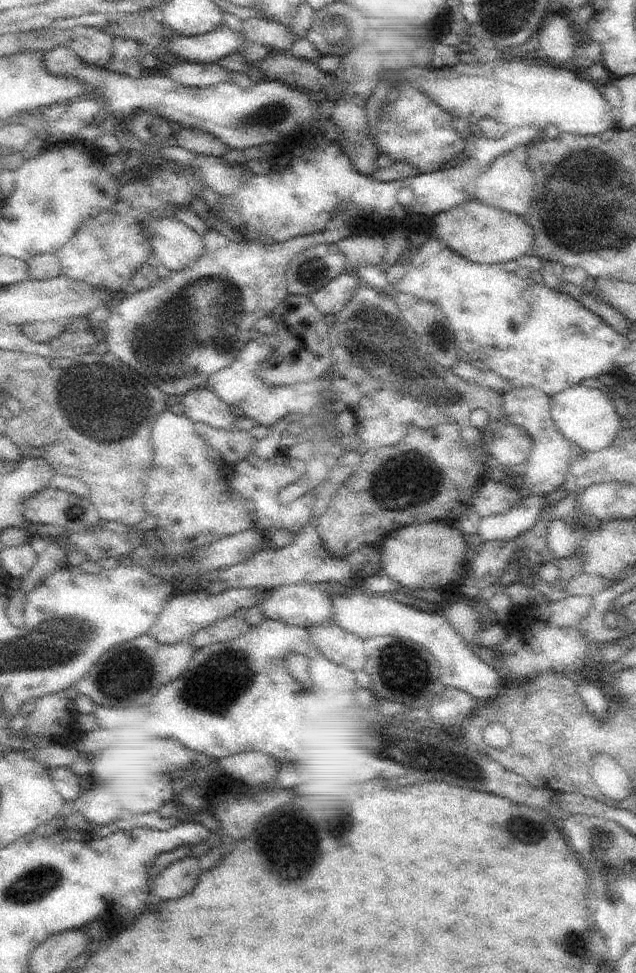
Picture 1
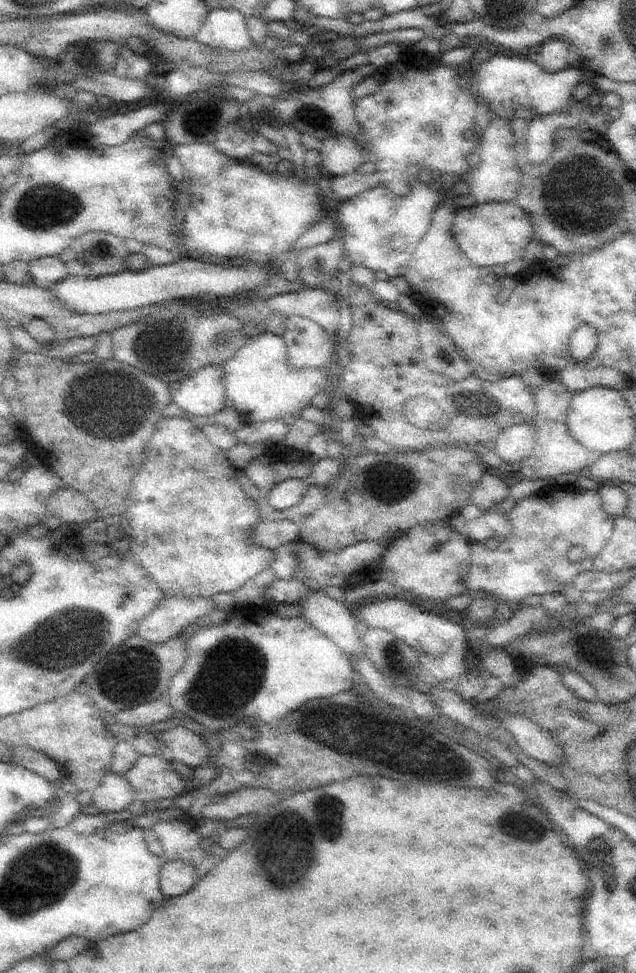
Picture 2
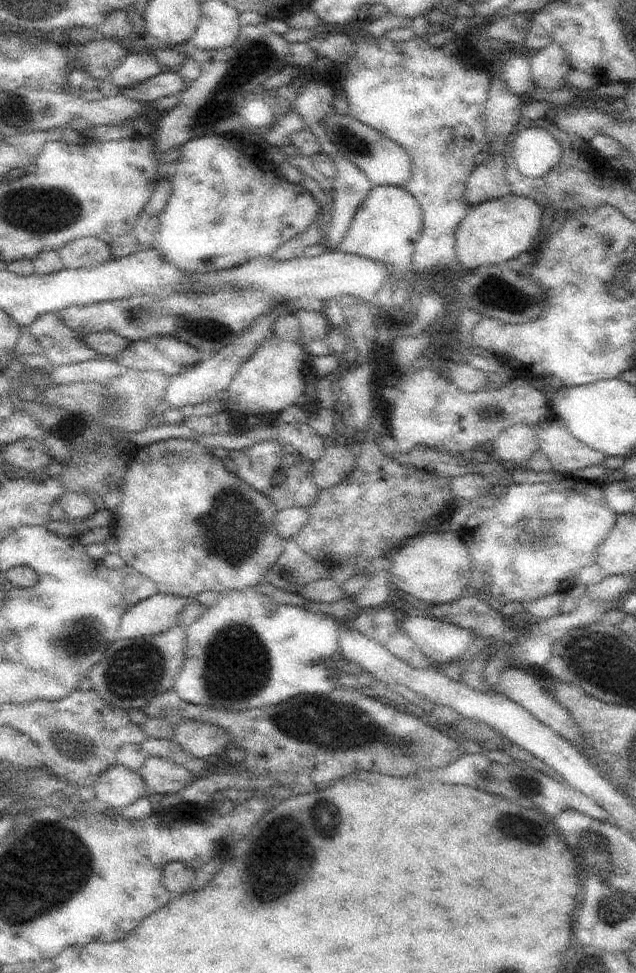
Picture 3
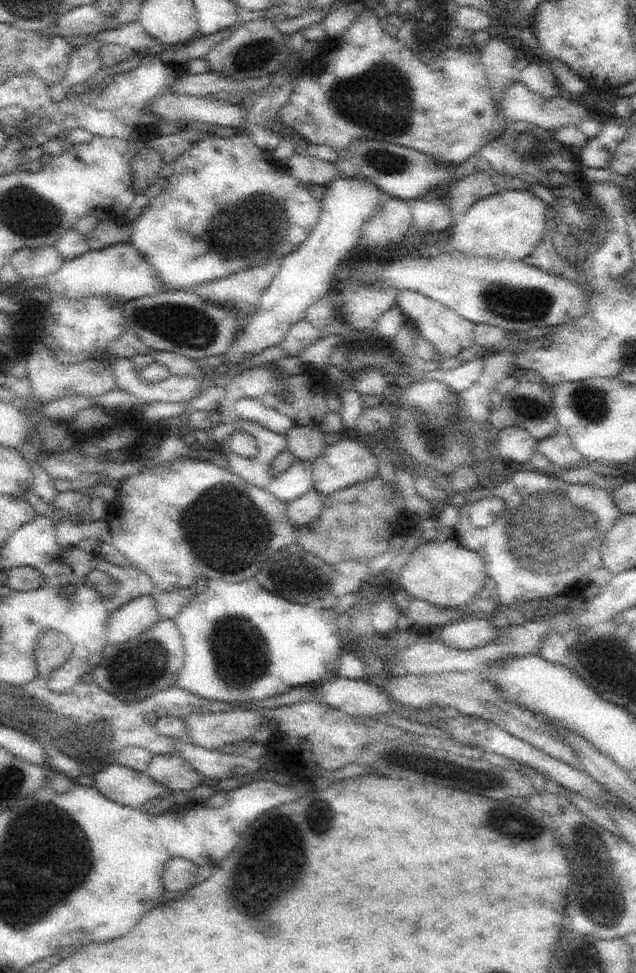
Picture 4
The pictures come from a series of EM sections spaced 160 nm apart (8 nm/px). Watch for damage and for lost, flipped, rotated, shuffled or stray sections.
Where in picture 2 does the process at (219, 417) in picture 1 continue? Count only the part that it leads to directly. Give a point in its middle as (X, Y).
(203, 395)

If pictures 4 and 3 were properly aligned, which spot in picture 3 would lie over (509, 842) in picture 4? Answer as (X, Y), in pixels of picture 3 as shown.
(509, 842)

